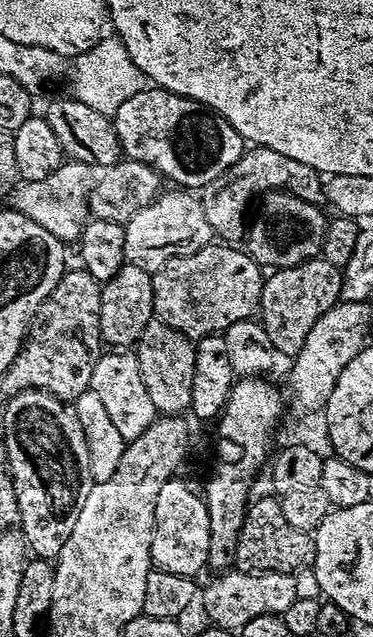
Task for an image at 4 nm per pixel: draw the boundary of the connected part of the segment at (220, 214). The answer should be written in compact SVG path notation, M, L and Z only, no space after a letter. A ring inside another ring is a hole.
M251 146L244 149L237 164L221 172L217 180L202 187L201 197L205 208L205 220L209 220L212 235L227 244L242 243L249 225L249 211L256 199L266 194L268 190L284 189L289 184L288 176L301 180L310 177L311 173L309 164L301 164L301 160L293 160L281 152L273 152L273 148ZM247 209L249 209L248 214Z

